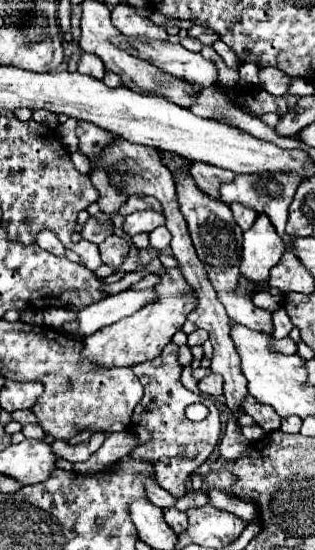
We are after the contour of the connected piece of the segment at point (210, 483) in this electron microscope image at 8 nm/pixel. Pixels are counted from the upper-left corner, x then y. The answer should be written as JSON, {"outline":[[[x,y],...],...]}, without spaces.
{"outline":[[[229,469],[209,471],[209,475],[203,477],[203,487],[205,487],[207,491],[219,489],[219,491],[223,491],[227,497],[231,497],[231,499],[235,499],[235,495],[229,491],[233,483],[235,483],[235,475],[233,475]]]}

